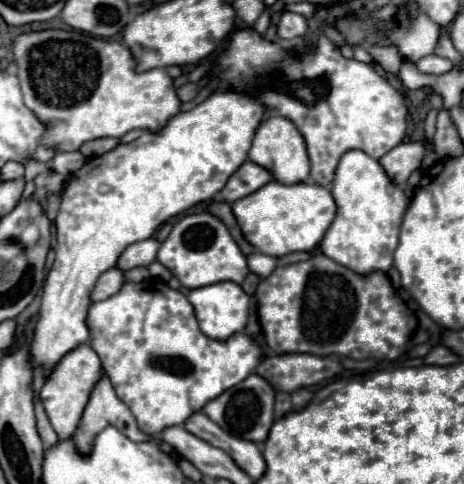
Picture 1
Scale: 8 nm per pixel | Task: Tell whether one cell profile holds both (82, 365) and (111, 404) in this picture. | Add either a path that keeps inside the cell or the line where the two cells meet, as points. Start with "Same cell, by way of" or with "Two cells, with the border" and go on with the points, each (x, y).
Two cells, with the border (72, 438), (79, 426), (83, 411), (89, 402), (90, 394), (104, 374)

